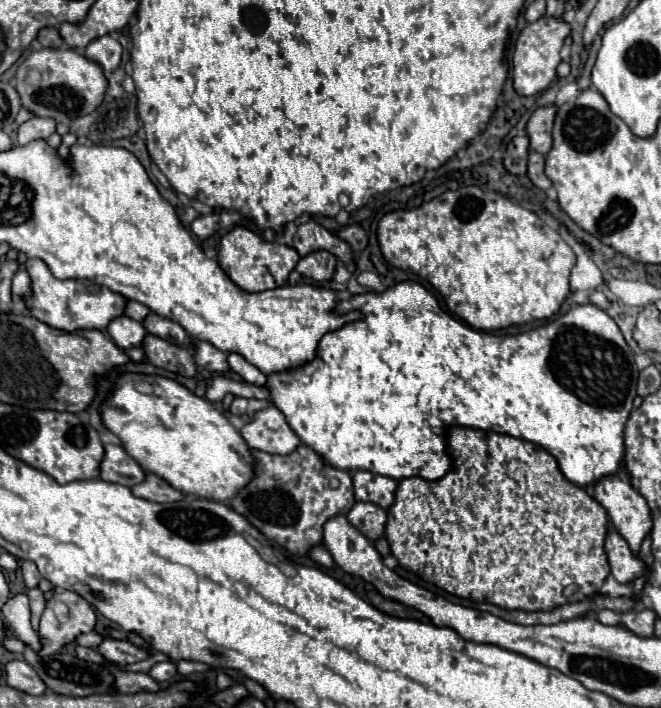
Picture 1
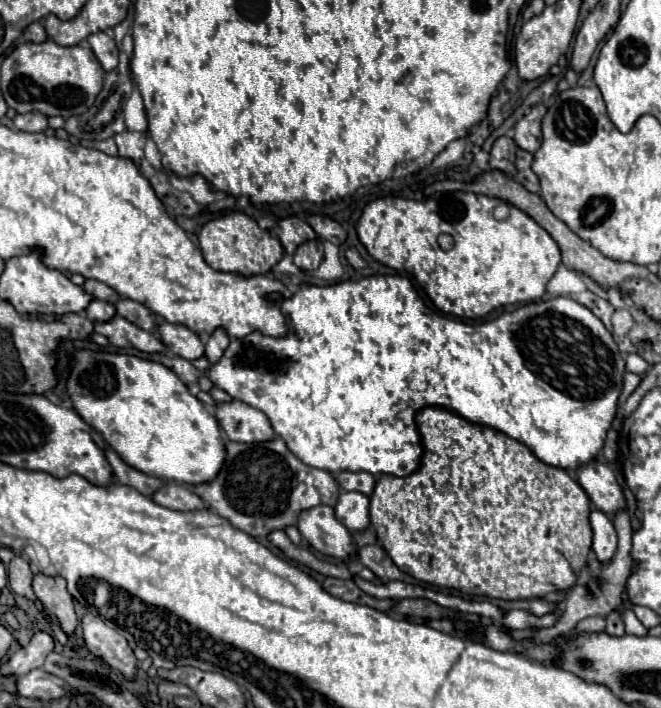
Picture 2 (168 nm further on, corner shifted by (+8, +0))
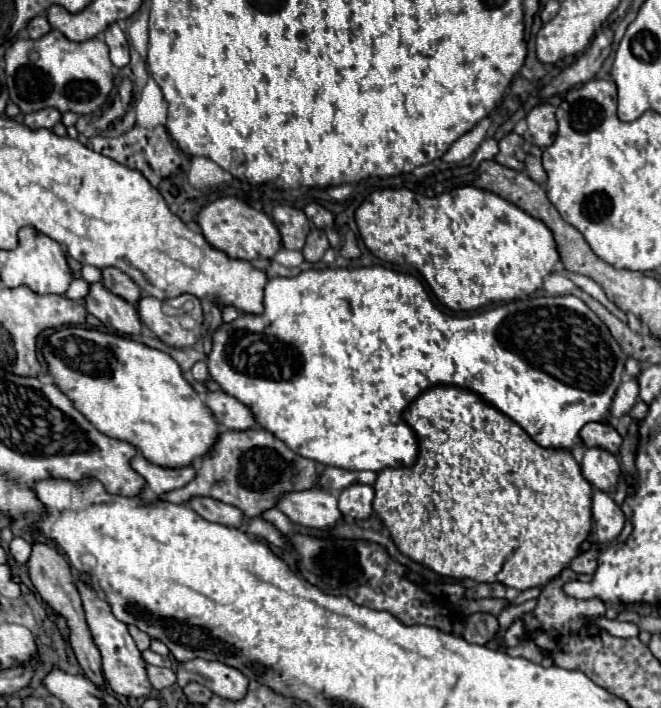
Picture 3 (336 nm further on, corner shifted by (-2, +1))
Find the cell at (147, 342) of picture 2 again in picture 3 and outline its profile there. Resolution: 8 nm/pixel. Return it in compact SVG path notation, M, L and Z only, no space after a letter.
M90 283L84 307L106 327L116 329L122 335L138 335L142 329L142 323L138 323L136 307L122 297L110 293L102 283Z

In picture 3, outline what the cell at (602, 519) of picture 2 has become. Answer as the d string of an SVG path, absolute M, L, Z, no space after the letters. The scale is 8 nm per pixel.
M596 491L592 495L592 519L594 519L594 537L600 545L612 543L626 523L622 509L604 491Z

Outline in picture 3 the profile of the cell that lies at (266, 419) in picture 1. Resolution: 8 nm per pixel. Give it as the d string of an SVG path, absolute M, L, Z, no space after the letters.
M214 391L208 393L204 399L206 407L212 411L214 419L224 427L224 429L234 429L234 431L244 431L254 425L254 417L246 405L236 401L234 397Z

